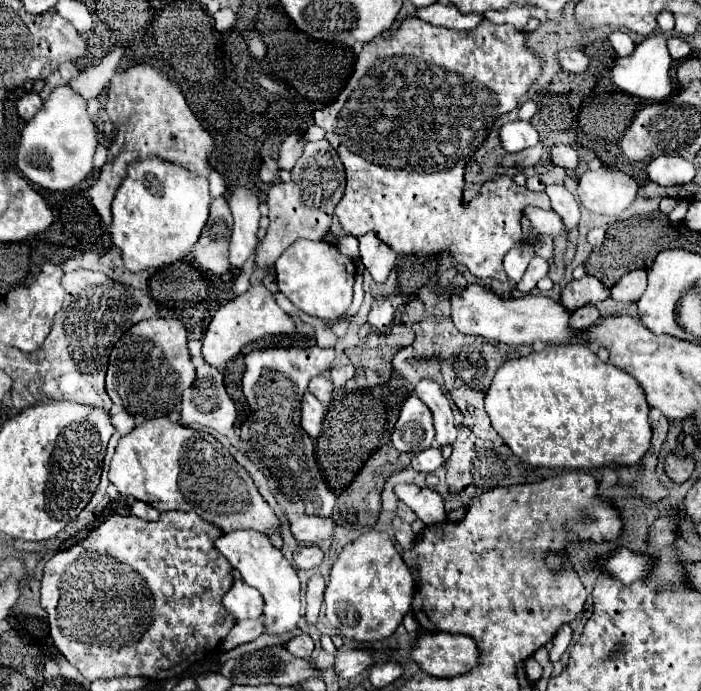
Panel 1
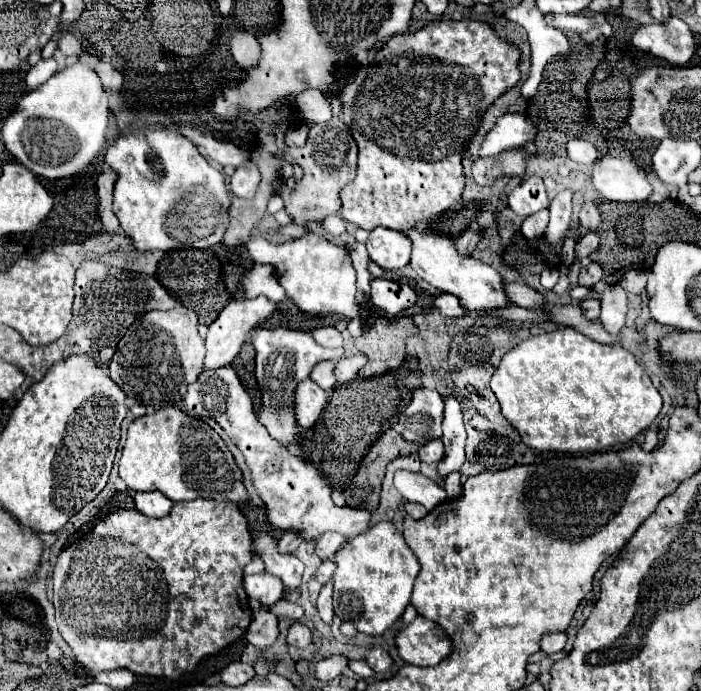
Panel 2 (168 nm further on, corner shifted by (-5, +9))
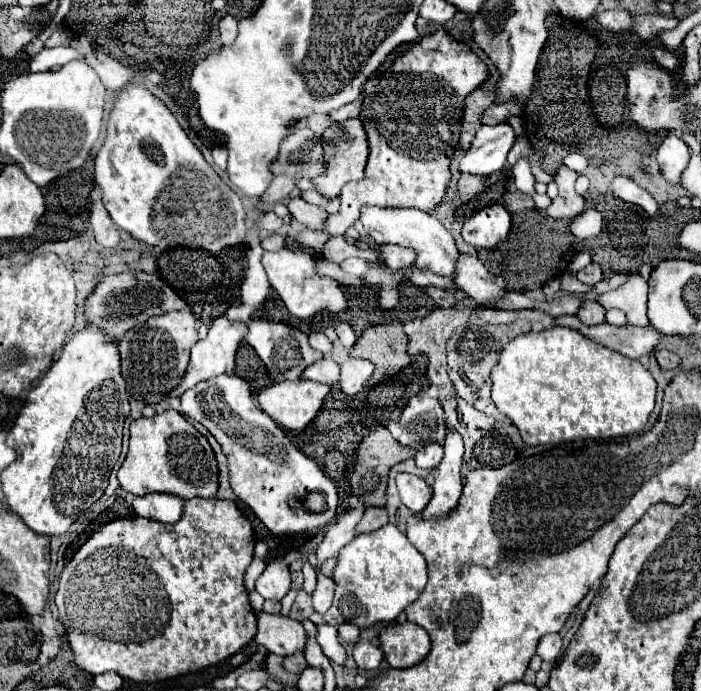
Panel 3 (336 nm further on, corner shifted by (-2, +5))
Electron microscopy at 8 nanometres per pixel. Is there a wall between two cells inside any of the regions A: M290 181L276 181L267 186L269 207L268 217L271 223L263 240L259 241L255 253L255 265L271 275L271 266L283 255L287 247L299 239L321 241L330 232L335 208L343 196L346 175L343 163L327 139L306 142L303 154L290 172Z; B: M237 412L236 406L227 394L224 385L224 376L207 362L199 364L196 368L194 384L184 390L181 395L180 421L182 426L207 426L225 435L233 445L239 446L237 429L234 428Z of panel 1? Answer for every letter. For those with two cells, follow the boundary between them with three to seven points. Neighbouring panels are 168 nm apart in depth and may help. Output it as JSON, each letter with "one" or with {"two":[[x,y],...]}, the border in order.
{"A":"one","B":"one"}

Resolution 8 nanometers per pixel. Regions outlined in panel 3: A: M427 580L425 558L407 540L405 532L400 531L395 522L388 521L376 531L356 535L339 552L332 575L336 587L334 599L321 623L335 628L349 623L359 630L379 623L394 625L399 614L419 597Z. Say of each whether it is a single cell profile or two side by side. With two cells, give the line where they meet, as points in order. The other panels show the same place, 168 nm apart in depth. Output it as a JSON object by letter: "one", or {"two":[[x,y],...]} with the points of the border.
{"A":"one"}

